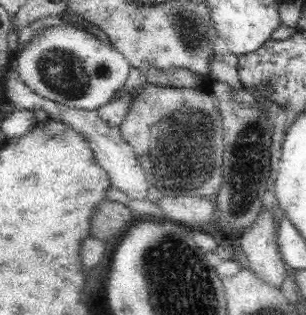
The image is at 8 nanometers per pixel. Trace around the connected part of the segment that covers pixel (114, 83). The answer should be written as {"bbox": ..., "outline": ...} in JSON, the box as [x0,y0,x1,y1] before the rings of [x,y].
{"bbox":[17,24,131,111],"outline":[[[74,24],[54,25],[17,51],[19,79],[34,94],[79,110],[94,111],[112,100],[129,76],[131,66],[116,48]]]}

